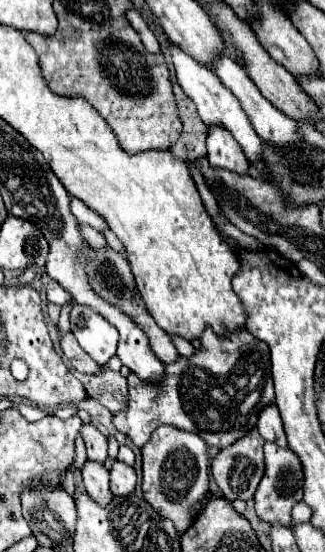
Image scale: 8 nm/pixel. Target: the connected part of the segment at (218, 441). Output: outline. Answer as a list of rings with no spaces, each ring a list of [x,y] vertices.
[[[209,326],[201,336],[201,348],[195,350],[193,356],[177,356],[175,362],[165,364],[165,374],[161,380],[147,382],[137,378],[135,372],[129,374],[129,404],[125,410],[113,414],[113,426],[129,436],[135,446],[143,448],[149,442],[155,428],[169,424],[185,432],[193,432],[205,440],[207,446],[225,448],[233,444],[233,440],[245,436],[257,424],[257,414],[275,400],[273,380],[271,380],[271,358],[269,346],[265,342],[255,340],[249,330],[235,330],[227,336],[217,336]]]

